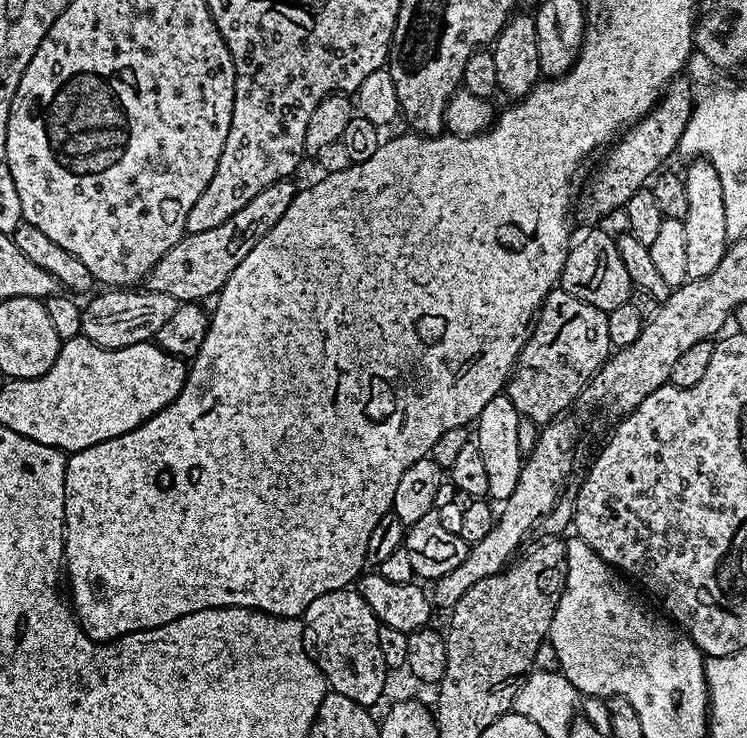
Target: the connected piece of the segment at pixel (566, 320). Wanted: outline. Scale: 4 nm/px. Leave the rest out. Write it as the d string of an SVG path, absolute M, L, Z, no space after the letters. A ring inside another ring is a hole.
M559 290L549 292L547 298L540 303L540 311L536 313L536 319L529 331L528 340L522 346L522 350L516 356L516 362L512 366L512 371L508 377L506 385L506 395L510 398L510 402L514 402L514 410L518 410L521 416L532 418L536 424L543 426L552 423L554 420L559 420L565 415L564 412L576 399L580 396L580 391L587 389L592 383L592 378L596 372L607 361L610 353L613 351L612 343L610 342L610 333L606 330L606 322L608 314L602 310L598 310L598 306L590 306L590 302L582 302L582 298L574 298L574 294L566 294Z

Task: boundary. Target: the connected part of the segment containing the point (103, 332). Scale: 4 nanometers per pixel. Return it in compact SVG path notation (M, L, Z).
M104 290L101 296L93 295L89 304L83 305L82 334L103 348L125 348L149 343L174 314L178 303L170 294L147 290Z

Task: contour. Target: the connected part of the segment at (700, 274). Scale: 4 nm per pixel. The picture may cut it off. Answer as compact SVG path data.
M696 158L691 161L688 172L683 173L686 182L686 218L683 220L686 226L686 274L689 280L706 278L706 274L714 274L718 262L726 254L730 243L726 234L726 202L722 200L722 182L718 179L718 170L709 160Z

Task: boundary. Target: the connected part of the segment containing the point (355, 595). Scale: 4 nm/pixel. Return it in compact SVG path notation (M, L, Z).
M351 587L339 588L322 598L314 598L302 617L304 649L314 657L320 673L328 681L328 687L338 694L346 694L363 708L371 709L380 700L388 684L390 670L382 662L382 650L378 650L380 621L366 606L359 591Z

